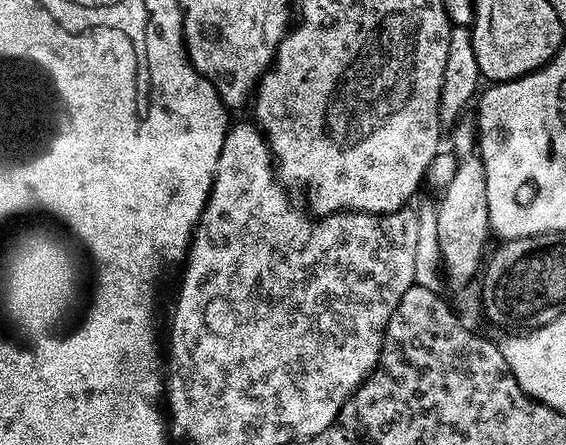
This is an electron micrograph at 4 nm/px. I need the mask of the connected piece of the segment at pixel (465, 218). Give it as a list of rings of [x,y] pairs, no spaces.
[[[479,155],[459,161],[450,186],[442,191],[436,211],[438,250],[443,275],[456,288],[464,288],[475,281],[489,247],[488,211],[486,210],[486,174]]]

